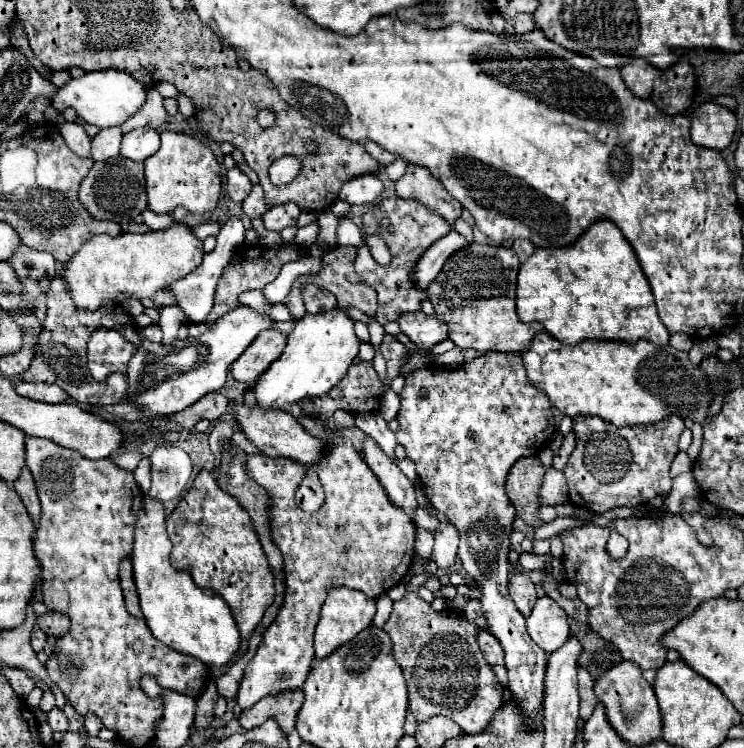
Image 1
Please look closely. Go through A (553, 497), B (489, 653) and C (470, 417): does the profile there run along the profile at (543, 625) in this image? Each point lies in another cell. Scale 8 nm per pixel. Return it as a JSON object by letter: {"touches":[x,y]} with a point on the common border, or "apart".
{"A":"apart","B":"apart","C":{"touches":[532,639]}}

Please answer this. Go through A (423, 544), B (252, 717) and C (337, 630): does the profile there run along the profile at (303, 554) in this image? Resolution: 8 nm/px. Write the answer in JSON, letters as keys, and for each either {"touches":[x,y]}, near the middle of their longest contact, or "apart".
{"A":{"touches":[414,542]},"B":{"touches":[271,694]},"C":{"touches":[323,602]}}

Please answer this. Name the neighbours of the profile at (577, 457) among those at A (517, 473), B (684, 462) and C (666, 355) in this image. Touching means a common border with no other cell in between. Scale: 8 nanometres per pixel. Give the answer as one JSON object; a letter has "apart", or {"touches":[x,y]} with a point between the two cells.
{"A":"apart","B":{"touches":[670,466]},"C":{"touches":[628,425]}}

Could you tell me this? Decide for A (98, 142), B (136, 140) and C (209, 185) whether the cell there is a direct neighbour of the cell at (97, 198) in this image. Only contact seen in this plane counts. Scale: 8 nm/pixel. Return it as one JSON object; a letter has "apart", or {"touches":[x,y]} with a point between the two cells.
{"A":{"touches":[108,159]},"B":{"touches":[130,159]},"C":{"touches":[144,184]}}

